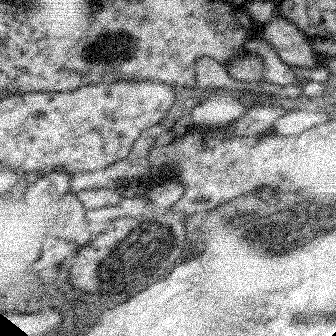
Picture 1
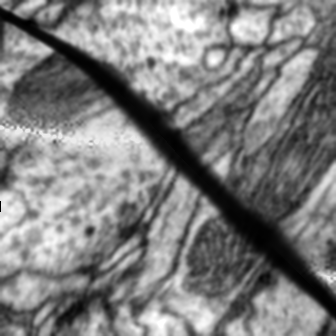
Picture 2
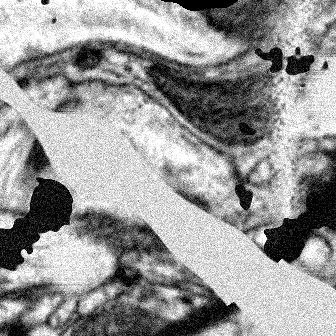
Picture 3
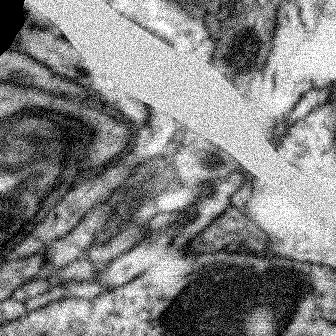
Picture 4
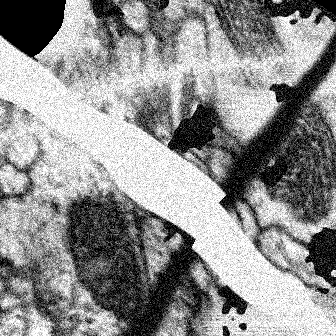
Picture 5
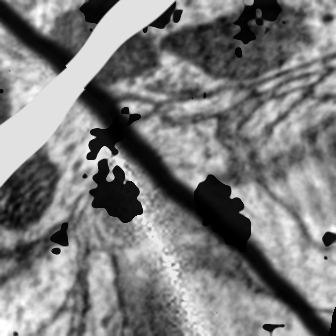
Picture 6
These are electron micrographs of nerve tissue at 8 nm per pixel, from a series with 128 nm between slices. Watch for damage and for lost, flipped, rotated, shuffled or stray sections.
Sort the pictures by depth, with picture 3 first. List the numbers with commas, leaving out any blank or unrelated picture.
3, 6, 4, 2, 5, 1

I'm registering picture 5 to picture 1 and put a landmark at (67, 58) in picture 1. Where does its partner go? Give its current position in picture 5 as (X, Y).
(122, 309)

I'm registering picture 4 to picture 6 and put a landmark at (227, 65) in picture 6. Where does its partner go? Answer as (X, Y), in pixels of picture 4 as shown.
(93, 316)

